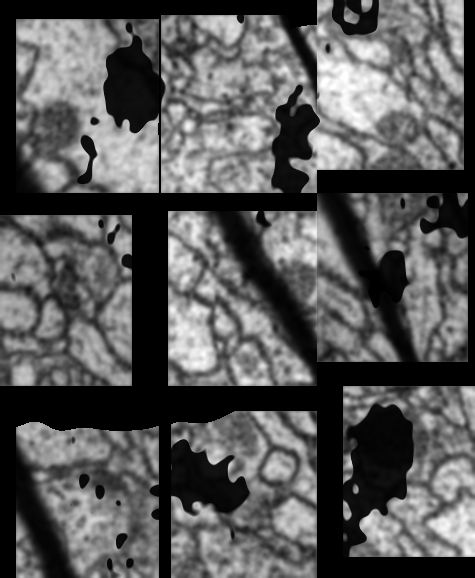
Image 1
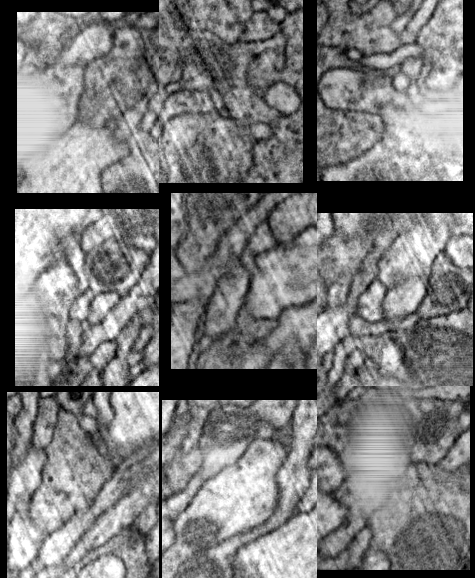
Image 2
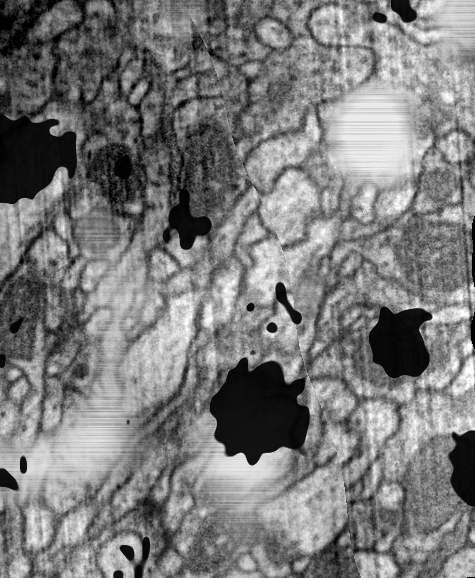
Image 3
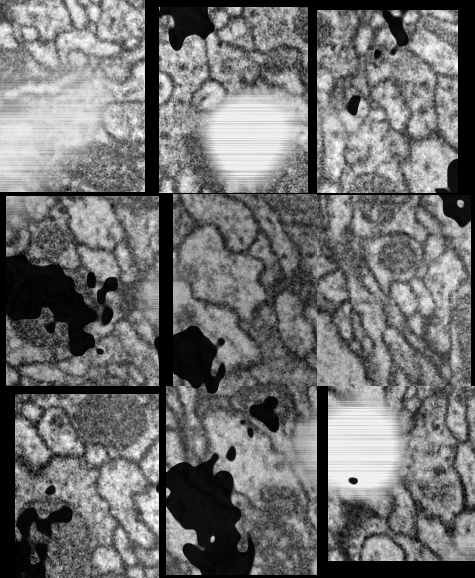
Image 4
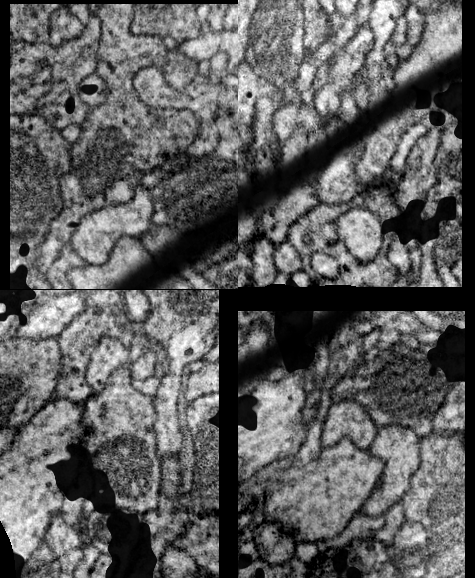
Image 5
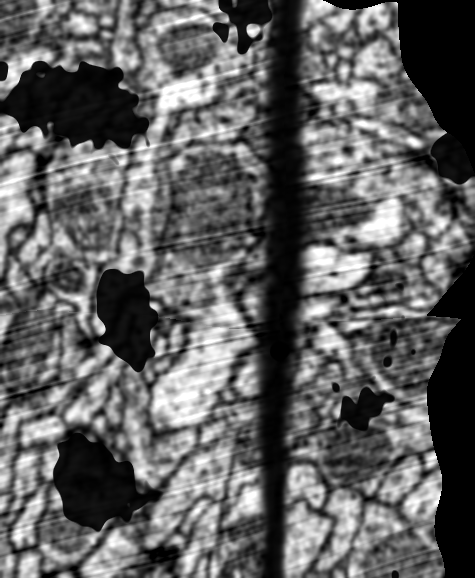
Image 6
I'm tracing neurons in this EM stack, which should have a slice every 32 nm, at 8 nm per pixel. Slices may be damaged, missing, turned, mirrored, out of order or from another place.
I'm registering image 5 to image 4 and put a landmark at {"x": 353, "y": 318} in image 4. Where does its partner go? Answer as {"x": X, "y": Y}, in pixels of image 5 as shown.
{"x": 404, "y": 23}

